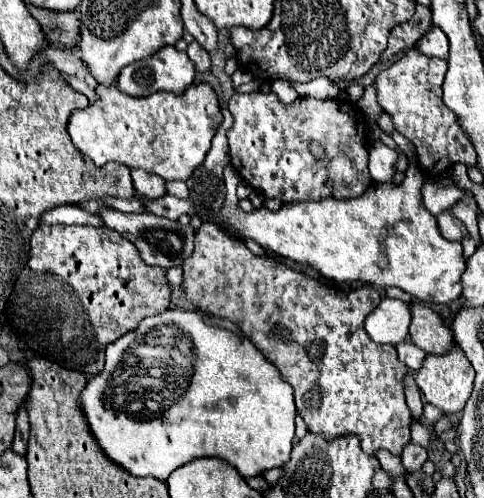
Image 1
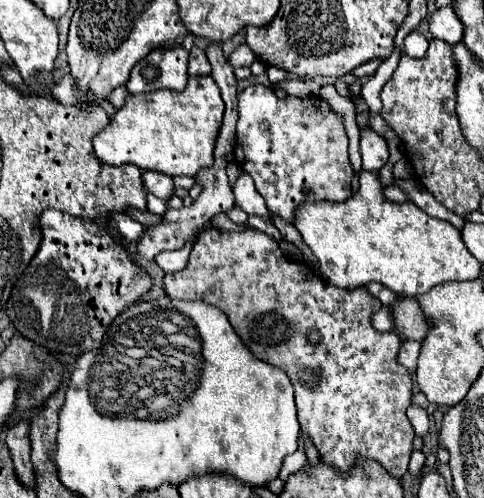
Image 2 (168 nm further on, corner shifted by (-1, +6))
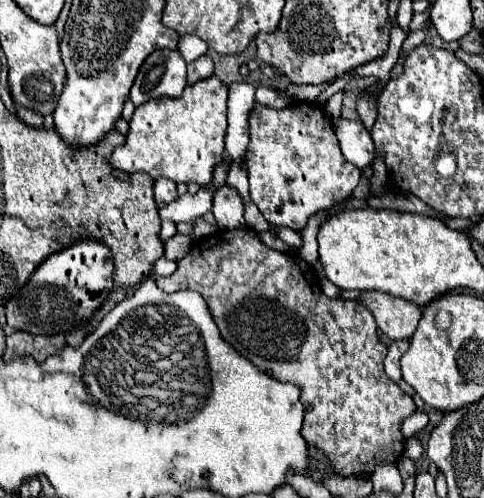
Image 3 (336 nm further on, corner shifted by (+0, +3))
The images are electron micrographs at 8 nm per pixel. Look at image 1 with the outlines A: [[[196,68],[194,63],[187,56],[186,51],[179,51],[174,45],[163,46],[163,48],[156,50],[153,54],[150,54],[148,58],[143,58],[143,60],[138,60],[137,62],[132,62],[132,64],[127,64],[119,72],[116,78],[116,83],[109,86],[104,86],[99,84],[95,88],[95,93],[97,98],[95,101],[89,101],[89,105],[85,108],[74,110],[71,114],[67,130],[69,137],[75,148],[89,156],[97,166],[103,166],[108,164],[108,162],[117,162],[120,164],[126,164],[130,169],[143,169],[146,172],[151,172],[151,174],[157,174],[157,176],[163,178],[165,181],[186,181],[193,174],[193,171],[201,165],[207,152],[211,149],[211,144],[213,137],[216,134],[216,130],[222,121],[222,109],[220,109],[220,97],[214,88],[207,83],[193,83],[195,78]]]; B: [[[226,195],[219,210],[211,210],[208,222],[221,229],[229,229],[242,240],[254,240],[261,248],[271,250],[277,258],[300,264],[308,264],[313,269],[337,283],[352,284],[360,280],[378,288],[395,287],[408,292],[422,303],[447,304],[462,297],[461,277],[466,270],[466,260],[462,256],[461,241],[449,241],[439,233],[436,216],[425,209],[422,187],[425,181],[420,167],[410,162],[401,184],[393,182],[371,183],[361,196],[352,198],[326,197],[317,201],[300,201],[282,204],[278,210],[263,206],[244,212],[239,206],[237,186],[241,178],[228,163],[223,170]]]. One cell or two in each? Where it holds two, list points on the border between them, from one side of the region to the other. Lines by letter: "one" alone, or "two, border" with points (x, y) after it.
A: two, border (116, 83), (119, 89), (131, 96), (149, 95), (161, 90), (180, 92), (192, 83)
B: one

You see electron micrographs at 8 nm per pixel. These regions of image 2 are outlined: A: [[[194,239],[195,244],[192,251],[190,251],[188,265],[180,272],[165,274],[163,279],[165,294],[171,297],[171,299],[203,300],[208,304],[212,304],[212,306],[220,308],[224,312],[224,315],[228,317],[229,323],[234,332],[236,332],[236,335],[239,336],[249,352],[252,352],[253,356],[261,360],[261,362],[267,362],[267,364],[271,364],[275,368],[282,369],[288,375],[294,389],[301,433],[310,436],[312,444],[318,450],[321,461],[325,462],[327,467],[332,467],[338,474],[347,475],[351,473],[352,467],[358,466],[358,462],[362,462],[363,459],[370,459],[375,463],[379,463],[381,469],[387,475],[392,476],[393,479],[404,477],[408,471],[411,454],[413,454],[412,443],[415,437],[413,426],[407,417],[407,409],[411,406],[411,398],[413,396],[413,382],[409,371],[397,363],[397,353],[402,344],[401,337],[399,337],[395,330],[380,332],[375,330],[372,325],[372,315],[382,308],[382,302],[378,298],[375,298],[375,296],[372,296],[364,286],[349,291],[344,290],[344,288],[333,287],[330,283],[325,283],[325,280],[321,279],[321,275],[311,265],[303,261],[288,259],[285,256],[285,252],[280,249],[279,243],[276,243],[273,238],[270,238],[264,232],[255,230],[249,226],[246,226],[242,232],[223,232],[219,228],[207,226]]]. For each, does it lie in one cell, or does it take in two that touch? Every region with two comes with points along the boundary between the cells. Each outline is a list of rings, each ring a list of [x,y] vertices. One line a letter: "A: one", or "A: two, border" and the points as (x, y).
A: one

